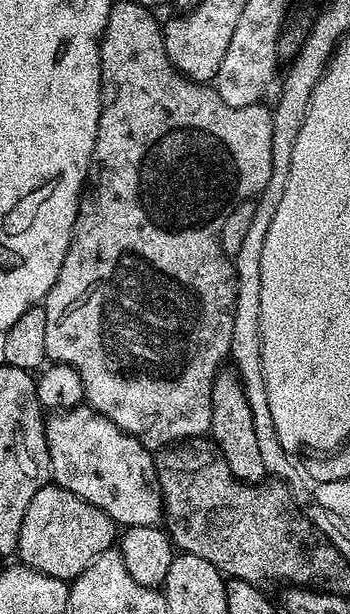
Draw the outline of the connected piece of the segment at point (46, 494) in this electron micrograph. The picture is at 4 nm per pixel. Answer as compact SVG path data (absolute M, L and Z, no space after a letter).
M49 483L30 501L29 510L23 516L16 553L28 568L52 578L73 581L113 546L116 532L118 529L115 522L100 508L86 503L80 496L66 491L58 484Z

